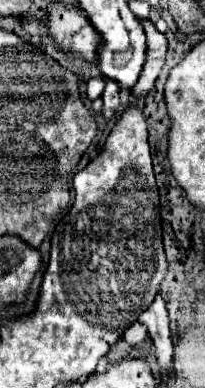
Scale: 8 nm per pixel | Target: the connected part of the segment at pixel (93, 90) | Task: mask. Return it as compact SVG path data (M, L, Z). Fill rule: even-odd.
M91 78L91 80L87 82L87 98L89 98L89 100L99 98L103 90L105 90L105 80L103 80L103 78Z

